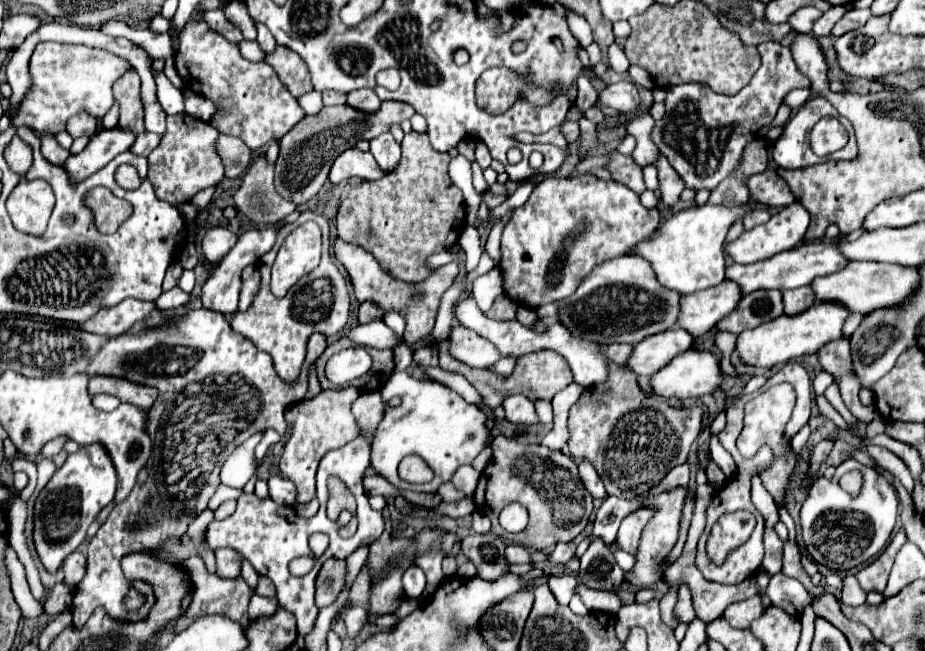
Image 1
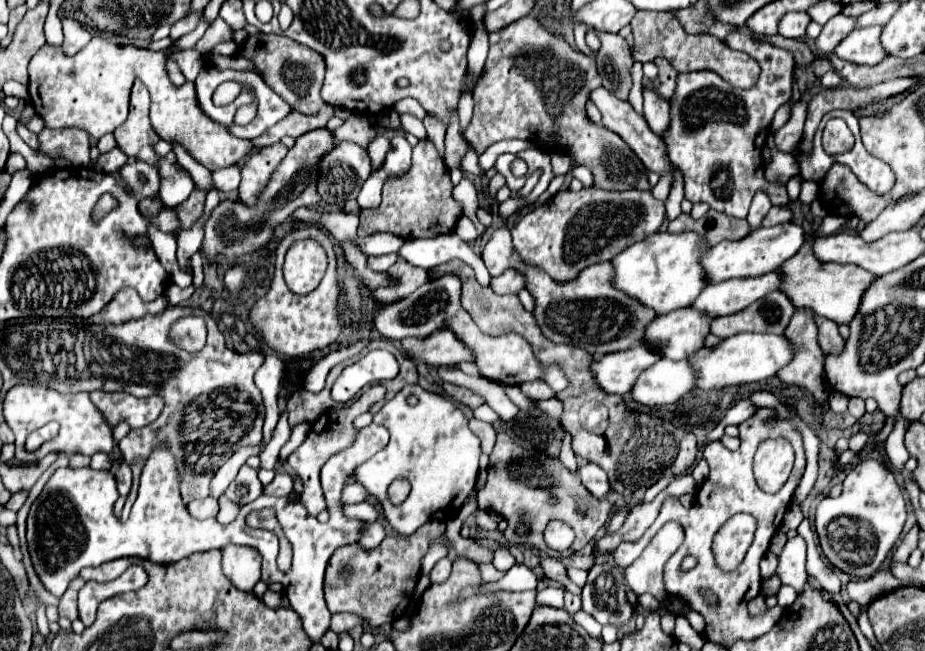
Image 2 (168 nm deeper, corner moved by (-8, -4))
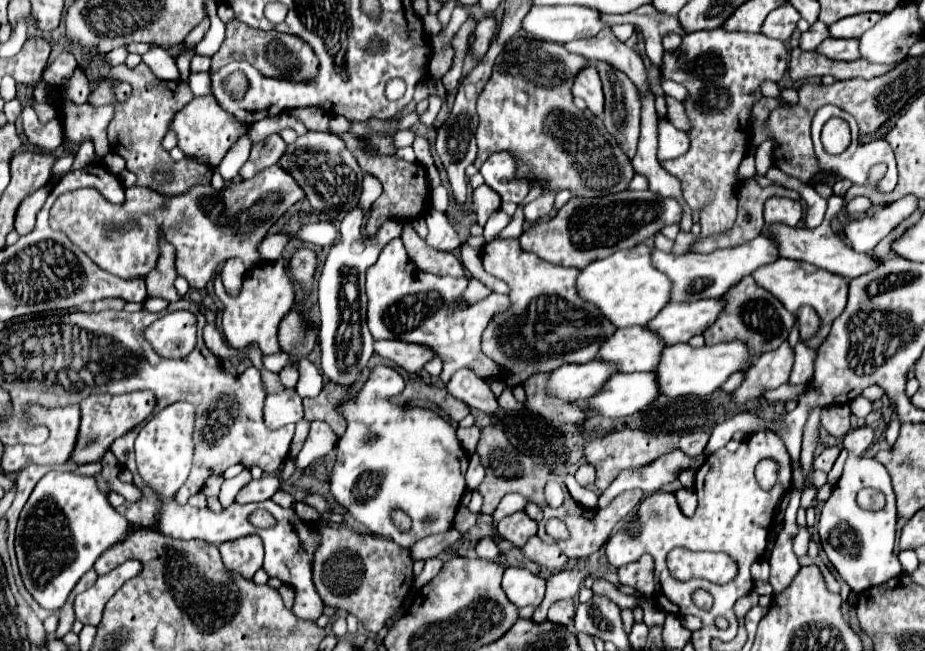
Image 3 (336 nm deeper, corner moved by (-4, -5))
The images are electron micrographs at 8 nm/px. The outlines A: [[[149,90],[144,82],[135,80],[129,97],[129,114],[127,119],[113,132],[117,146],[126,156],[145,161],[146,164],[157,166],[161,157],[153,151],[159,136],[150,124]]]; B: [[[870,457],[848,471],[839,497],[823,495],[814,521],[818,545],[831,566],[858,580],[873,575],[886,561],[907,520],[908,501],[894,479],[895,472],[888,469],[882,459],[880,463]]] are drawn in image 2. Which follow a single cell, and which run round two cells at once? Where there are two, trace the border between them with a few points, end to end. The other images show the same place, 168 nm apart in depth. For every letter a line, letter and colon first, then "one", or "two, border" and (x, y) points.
A: one
B: one

